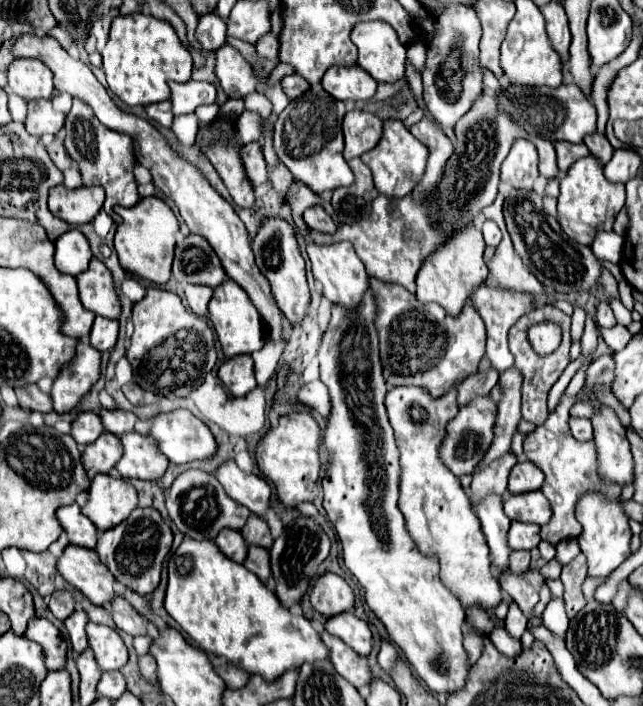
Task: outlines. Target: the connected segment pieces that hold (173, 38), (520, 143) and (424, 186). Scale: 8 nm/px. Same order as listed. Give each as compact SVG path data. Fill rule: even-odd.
M142 12L114 18L108 44L102 48L102 60L110 90L128 106L148 106L168 100L168 82L188 82L192 74L192 56L182 48L172 24Z
M520 138L512 144L512 150L502 164L502 178L514 188L532 190L532 184L538 178L538 152L530 140Z
M422 118L420 122L412 124L410 126L410 132L422 142L428 146L430 150L430 158L428 158L428 166L426 166L426 174L422 176L422 182L418 184L418 188L414 190L414 196L424 196L428 194L440 180L442 172L444 172L444 166L454 150L450 138L442 132L442 128L430 120L430 118Z

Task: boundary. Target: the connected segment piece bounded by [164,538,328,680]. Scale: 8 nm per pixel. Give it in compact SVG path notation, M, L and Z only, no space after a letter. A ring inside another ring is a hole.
M184 538L170 556L164 608L198 648L226 656L234 666L260 674L266 680L274 680L290 668L300 668L304 662L328 656L328 648L310 620L282 608L276 594L256 574L242 564L230 562L212 540L194 542Z

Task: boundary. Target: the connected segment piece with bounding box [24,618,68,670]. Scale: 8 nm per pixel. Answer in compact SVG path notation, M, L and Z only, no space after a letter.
M34 618L28 624L28 630L24 636L42 646L42 650L46 654L46 668L48 670L62 670L66 666L68 646L52 622L48 622L46 618Z

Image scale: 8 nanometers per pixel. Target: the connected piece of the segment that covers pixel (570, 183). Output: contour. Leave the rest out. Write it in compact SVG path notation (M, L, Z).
M580 158L560 180L560 196L558 196L558 222L562 230L584 246L592 246L594 236L600 230L610 232L616 220L616 214L624 208L626 190L622 184L612 184L604 178L602 164L596 158Z

